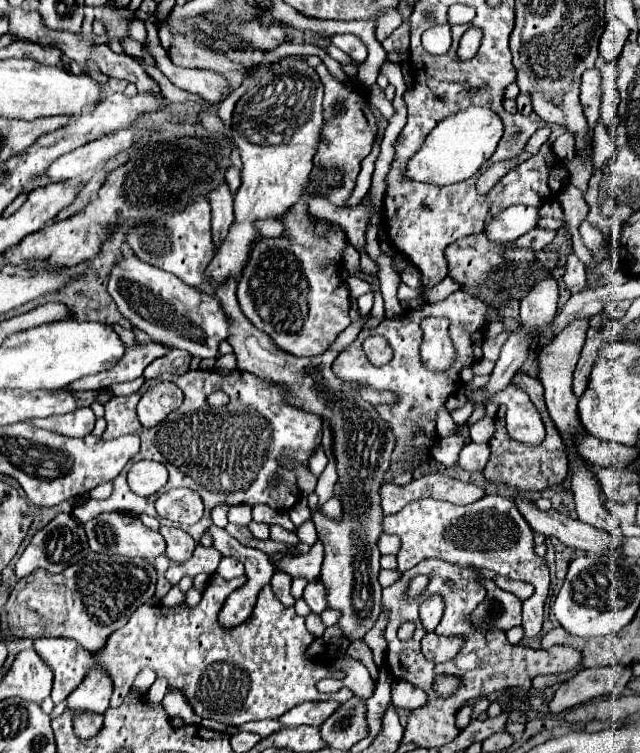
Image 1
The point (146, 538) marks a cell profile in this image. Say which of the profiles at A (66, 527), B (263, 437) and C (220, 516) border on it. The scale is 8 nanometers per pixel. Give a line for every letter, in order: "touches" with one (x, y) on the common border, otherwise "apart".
A: touches (86, 537)
B: touches (110, 511)
C: apart

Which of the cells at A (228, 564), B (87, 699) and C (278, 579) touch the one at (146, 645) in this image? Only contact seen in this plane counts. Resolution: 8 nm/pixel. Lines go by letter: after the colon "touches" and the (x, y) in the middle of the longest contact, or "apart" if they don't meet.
A: touches (227, 578)
B: touches (84, 678)
C: touches (277, 598)

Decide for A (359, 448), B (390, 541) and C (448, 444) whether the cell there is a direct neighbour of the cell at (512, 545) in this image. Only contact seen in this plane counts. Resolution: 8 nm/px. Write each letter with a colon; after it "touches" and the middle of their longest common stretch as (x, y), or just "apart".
A: touches (379, 524)
B: touches (398, 538)
C: apart

